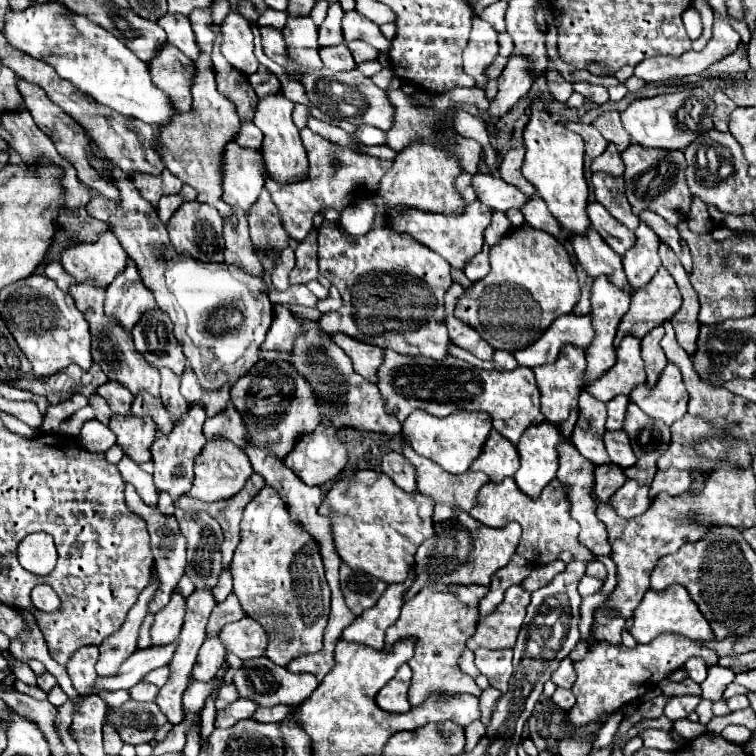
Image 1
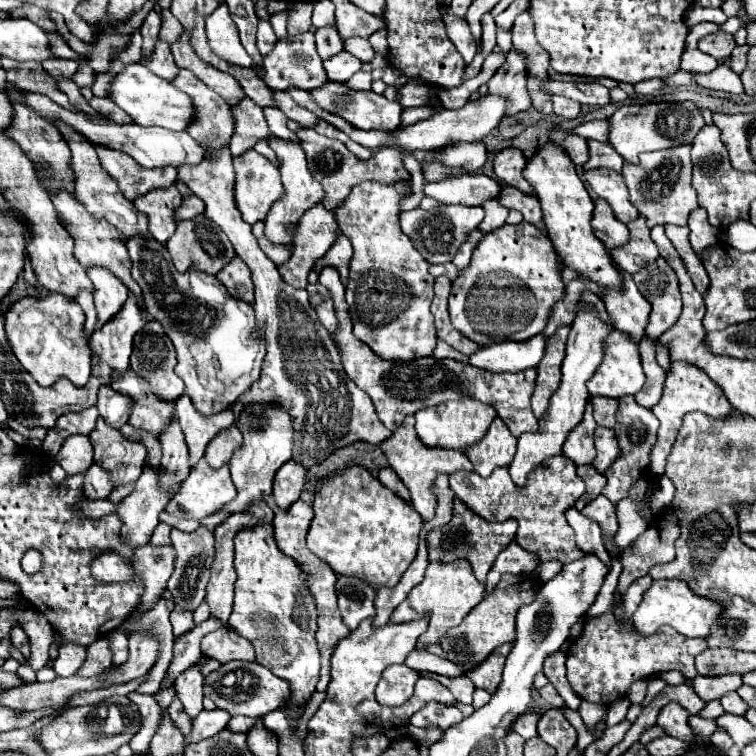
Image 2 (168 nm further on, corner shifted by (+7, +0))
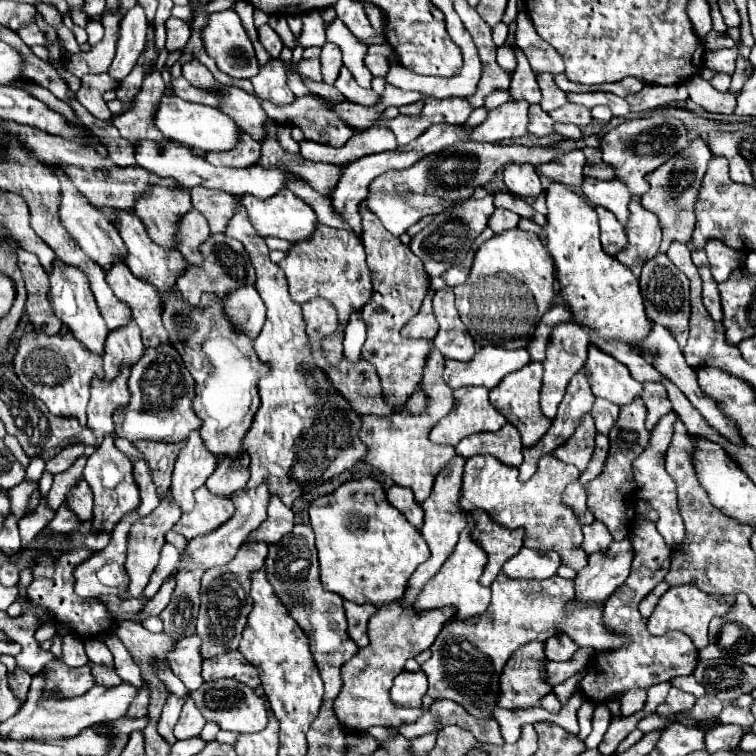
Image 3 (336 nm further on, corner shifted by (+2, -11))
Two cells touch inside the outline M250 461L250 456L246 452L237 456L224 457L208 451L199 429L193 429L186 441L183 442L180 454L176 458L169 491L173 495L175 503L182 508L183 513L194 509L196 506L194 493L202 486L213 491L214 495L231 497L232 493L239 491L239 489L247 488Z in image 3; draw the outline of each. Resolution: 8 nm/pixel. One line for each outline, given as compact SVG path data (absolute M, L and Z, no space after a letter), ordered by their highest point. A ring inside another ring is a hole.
M199 429L190 431L176 458L169 487L175 503L182 508L183 513L194 509L194 493L205 486L208 477L216 470L219 459L221 456L208 451Z
M246 452L237 456L221 456L214 473L208 477L205 487L214 495L231 497L239 489L247 488L250 456Z

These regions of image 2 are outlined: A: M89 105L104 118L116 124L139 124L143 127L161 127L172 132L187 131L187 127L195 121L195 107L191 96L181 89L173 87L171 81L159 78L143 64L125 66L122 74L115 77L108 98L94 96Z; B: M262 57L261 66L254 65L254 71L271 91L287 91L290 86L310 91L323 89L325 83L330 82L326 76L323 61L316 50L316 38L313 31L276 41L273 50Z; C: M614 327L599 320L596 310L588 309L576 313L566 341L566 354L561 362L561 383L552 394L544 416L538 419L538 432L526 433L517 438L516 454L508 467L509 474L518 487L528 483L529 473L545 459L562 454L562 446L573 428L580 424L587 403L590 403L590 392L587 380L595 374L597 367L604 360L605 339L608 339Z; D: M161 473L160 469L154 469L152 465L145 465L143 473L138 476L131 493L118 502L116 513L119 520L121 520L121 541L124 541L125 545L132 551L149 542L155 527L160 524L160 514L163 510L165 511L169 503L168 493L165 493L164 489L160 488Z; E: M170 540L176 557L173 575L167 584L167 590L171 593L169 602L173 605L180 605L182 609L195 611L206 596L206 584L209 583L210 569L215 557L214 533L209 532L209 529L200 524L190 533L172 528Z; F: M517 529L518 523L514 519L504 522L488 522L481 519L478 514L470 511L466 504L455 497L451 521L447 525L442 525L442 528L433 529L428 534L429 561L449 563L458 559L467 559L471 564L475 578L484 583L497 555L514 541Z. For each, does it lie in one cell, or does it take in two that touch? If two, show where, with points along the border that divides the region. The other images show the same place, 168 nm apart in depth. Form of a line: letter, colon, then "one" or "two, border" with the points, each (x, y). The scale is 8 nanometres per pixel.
A: two, border (108, 98), (120, 107), (133, 122)
B: one
C: one
D: one
E: one
F: one

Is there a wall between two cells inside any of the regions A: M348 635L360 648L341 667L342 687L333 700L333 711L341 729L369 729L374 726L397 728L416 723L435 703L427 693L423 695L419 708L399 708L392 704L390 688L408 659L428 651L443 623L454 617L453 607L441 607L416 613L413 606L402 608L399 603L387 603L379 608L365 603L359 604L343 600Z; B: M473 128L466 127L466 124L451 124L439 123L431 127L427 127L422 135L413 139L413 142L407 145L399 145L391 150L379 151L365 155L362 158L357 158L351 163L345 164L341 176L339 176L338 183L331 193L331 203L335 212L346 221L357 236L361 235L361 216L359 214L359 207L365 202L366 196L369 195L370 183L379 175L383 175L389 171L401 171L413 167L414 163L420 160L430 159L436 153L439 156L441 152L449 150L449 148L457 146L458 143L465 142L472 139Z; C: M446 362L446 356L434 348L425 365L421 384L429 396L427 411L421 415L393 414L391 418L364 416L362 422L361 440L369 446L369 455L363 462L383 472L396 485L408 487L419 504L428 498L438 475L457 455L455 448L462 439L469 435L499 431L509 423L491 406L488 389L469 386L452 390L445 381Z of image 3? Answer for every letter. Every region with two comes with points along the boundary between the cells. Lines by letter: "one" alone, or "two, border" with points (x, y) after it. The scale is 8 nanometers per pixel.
A: two, border (378, 608), (367, 622), (366, 634), (368, 642), (360, 648)
B: one
C: two, border (453, 390), (453, 406), (428, 431), (426, 436), (434, 443), (455, 447)

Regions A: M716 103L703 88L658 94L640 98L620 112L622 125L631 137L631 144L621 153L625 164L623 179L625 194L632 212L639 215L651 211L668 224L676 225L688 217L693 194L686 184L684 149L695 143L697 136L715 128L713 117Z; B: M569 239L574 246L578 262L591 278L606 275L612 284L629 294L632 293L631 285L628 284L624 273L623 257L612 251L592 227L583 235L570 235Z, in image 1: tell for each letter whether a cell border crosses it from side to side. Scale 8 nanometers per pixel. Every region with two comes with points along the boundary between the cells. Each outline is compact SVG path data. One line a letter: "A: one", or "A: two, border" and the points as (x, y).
A: two, border (631, 143), (637, 142), (643, 147), (682, 151)
B: one

